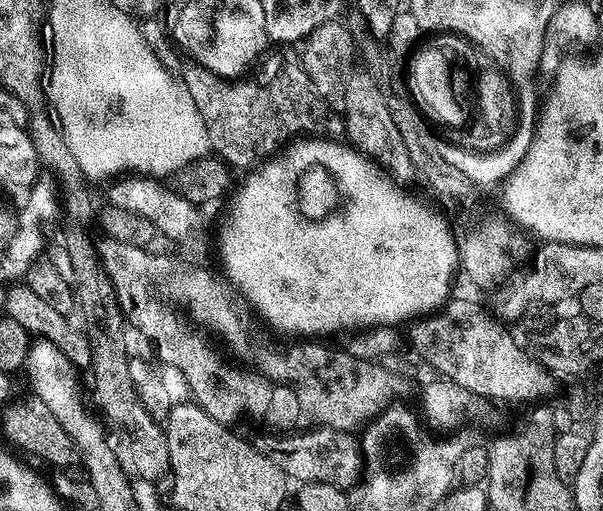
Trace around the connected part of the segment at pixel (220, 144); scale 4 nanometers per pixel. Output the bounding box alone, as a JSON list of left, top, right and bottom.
[182,50,325,170]

